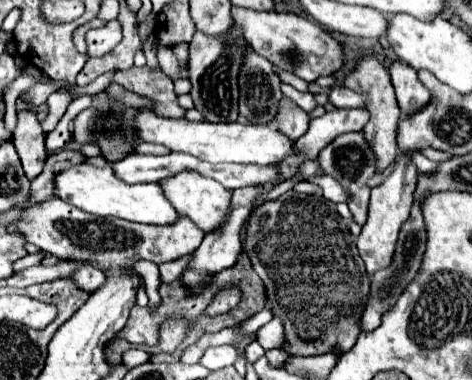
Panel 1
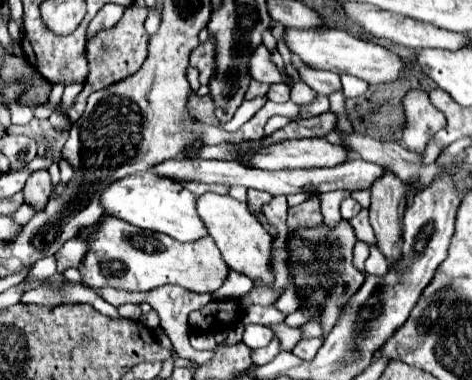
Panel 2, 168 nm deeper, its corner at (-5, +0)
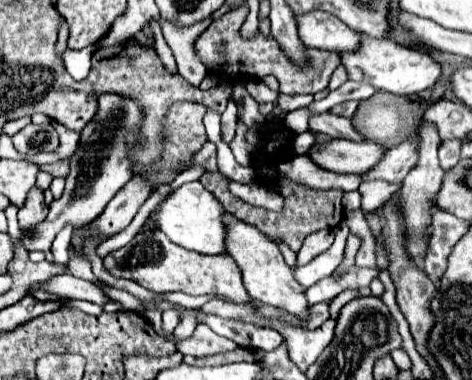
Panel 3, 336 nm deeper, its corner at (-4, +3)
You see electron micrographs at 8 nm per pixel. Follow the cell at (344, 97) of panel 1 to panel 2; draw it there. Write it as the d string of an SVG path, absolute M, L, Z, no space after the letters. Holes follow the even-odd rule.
M291 55L291 65L297 69L301 81L307 83L319 95L331 95L341 89L339 75L335 75L331 71L319 71L319 69L307 67L307 63L303 63L297 55Z

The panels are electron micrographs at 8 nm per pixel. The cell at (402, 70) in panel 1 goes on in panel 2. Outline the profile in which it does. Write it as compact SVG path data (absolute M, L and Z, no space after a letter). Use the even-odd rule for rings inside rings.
M423 91L407 93L403 105L407 123L401 141L409 151L423 153L423 147L427 147L431 135L445 127L445 117L441 111L435 111L435 107L429 101L429 95Z

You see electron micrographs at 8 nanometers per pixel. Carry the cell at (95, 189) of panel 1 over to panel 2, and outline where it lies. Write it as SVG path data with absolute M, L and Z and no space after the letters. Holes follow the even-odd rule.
M151 169L145 171L143 175L131 175L109 185L109 189L105 189L101 195L101 205L111 215L135 227L165 233L181 243L191 243L195 239L203 239L209 235L205 223L199 219L199 213L195 211L195 203L197 203L195 193L187 191L183 185L171 179L157 177Z

